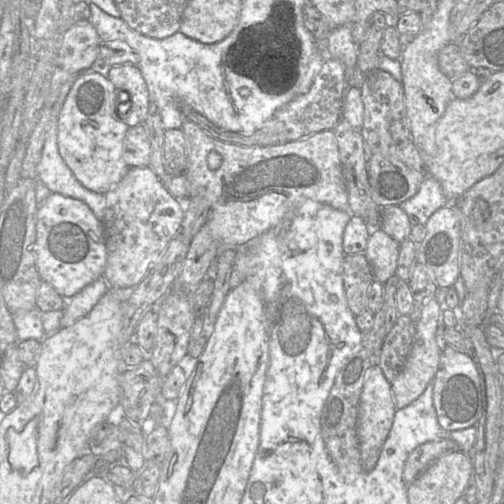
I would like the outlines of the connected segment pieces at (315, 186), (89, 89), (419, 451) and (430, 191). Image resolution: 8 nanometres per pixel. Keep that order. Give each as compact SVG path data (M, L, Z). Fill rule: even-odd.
M186 119L182 125L182 131L186 138L186 154L187 154L187 167L184 175L189 182L189 194L191 196L201 196L205 198L209 206L209 214L206 225L209 227L214 241L218 245L218 255L226 249L236 249L256 236L264 233L265 231L278 226L284 219L287 219L290 214L295 214L296 211L306 201L316 201L330 205L331 207L341 210L349 211L348 194L344 181L342 164L340 161L339 148L333 130L323 130L314 133L308 137L300 138L286 143L271 145L271 146L241 146L237 144L227 143L214 139L211 135L200 128L196 123Z
M97 67L74 81L58 117L58 151L75 178L86 189L106 194L129 170L123 159L123 142L129 127L118 117L116 89Z
M441 439L418 446L410 453L405 462L403 482L409 486L439 457L458 451L457 444L451 439Z
M428 175L421 183L418 192L399 206L405 211L413 226L425 225L434 212L449 203L440 183Z

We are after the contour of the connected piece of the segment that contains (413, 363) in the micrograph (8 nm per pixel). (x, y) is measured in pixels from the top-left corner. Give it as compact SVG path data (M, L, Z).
M436 297L422 304L422 313L415 325L414 340L405 365L395 380L391 383L396 410L404 408L414 402L426 389L427 385L434 380L439 368L442 350L436 341L436 331L444 306Z

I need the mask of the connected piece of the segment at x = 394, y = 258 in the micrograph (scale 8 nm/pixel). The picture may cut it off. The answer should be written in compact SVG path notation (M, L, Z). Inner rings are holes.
M381 228L372 232L367 241L365 255L375 280L385 283L396 273L400 244Z

